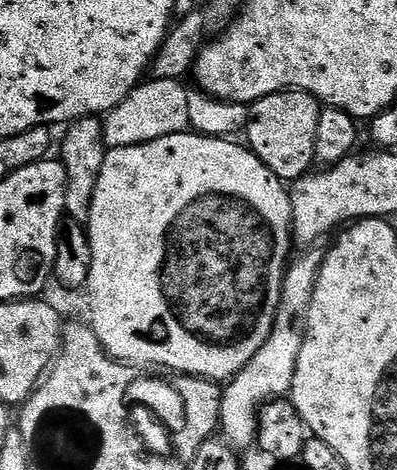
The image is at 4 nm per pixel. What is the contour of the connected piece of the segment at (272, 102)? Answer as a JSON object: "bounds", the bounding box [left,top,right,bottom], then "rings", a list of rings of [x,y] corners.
{"bounds":[245,90,319,182],"rings":[[[288,90],[269,94],[250,105],[245,120],[246,143],[257,158],[284,182],[294,182],[308,175],[315,164],[319,99],[307,92]]]}

